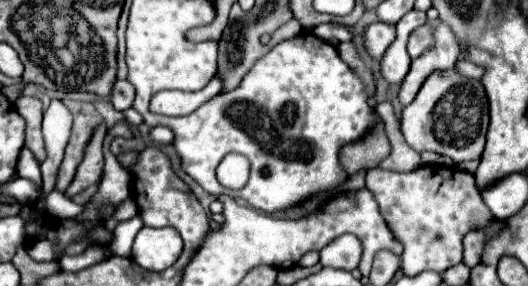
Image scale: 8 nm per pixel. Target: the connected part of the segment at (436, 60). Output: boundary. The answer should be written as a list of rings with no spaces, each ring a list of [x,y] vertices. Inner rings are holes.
[[[438,22],[436,24],[436,46],[432,50],[424,52],[424,56],[412,60],[410,72],[406,74],[406,78],[402,82],[402,88],[398,92],[400,104],[408,106],[416,98],[416,94],[422,88],[424,80],[432,72],[454,68],[458,56],[460,56],[460,50],[458,50],[456,38],[452,36],[452,32],[448,32],[448,26]]]

